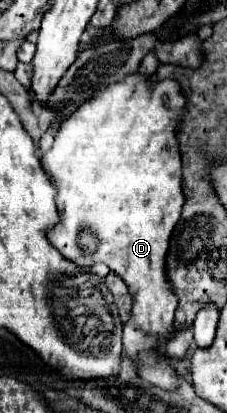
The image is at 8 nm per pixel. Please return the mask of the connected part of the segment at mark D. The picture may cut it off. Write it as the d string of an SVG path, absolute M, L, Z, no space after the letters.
M137 70L135 74L127 74L123 82L113 82L107 90L99 90L83 102L79 110L67 116L55 134L51 150L41 158L41 166L57 188L57 210L61 218L59 224L49 230L51 244L77 266L89 268L103 262L111 268L111 272L123 278L133 298L131 318L123 330L123 350L137 366L139 376L163 390L175 390L179 386L177 370L171 366L169 358L161 356L157 350L175 338L177 296L165 272L165 258L171 232L185 204L177 142L177 126L185 108L185 96L173 78L159 82L155 76L147 78Z

